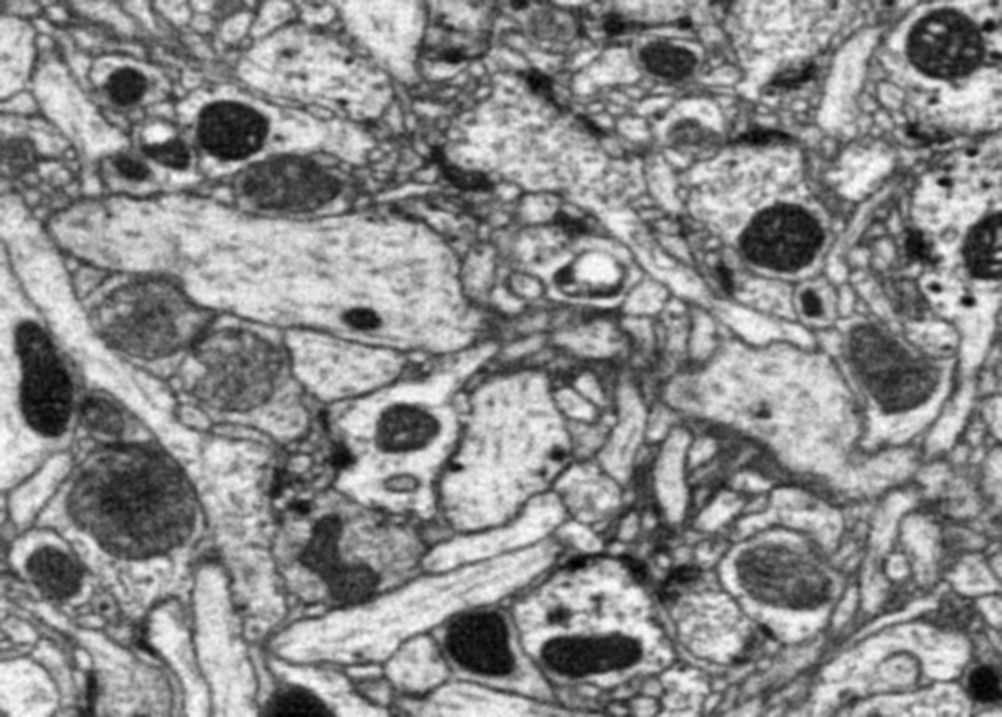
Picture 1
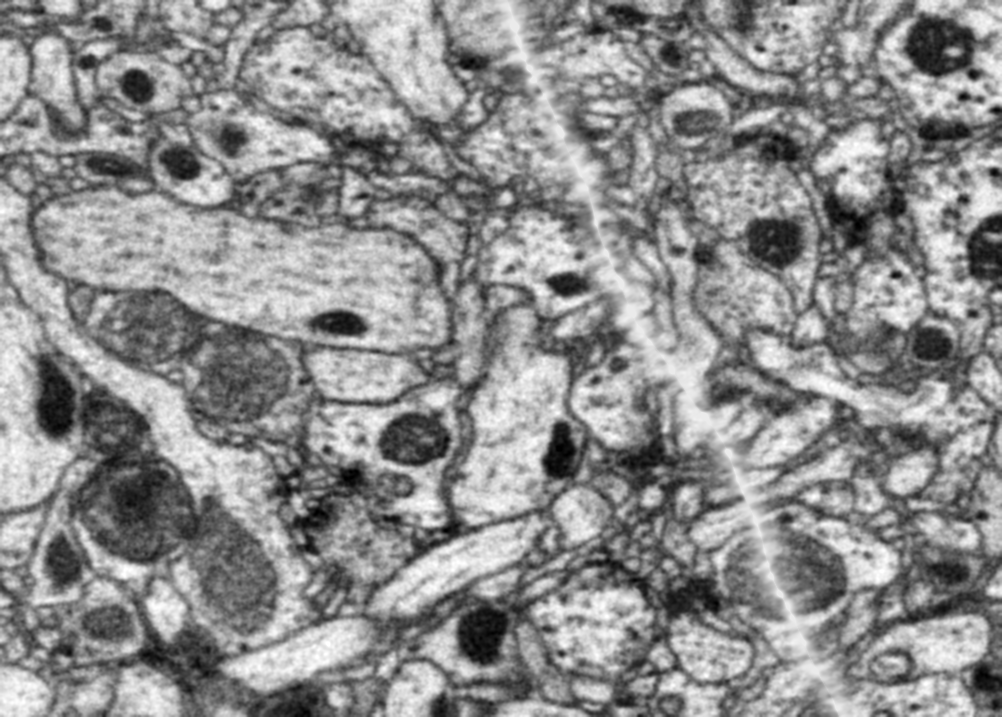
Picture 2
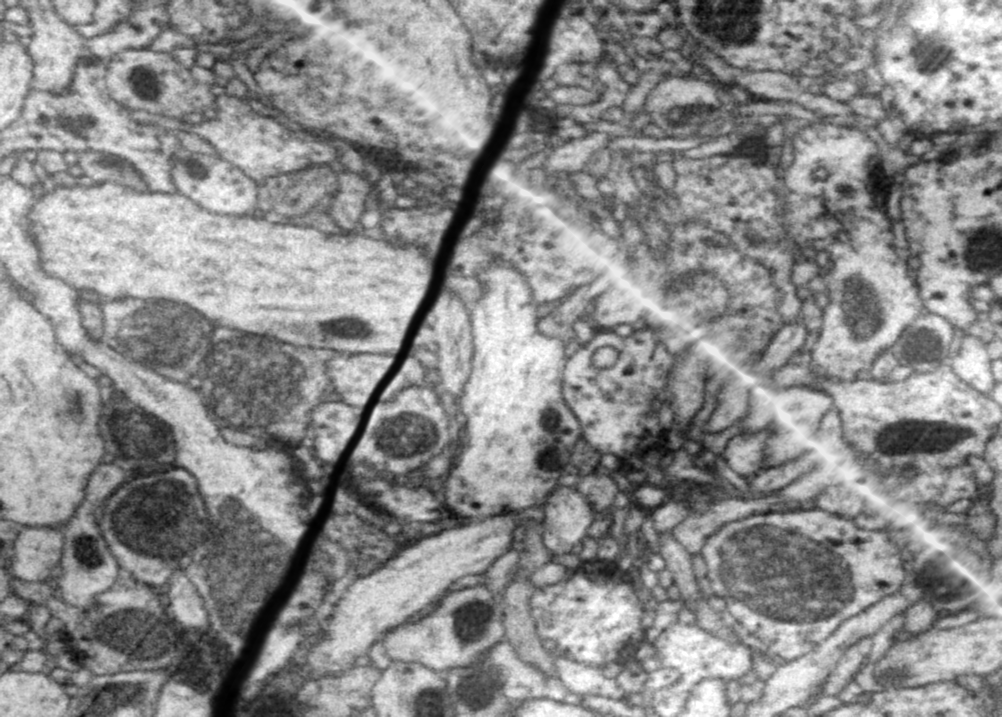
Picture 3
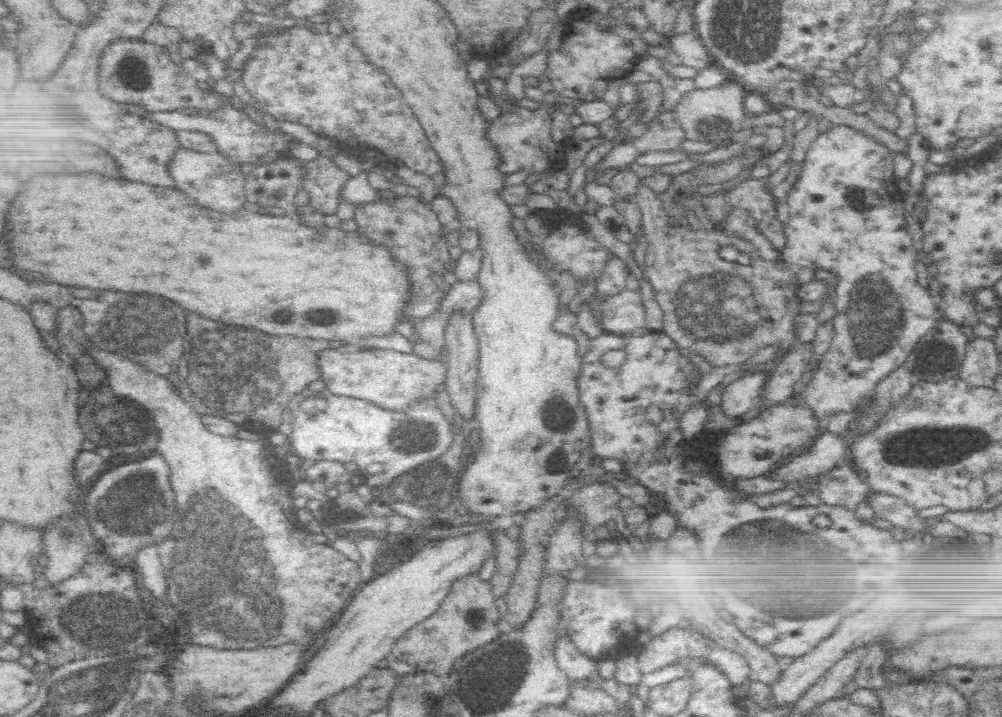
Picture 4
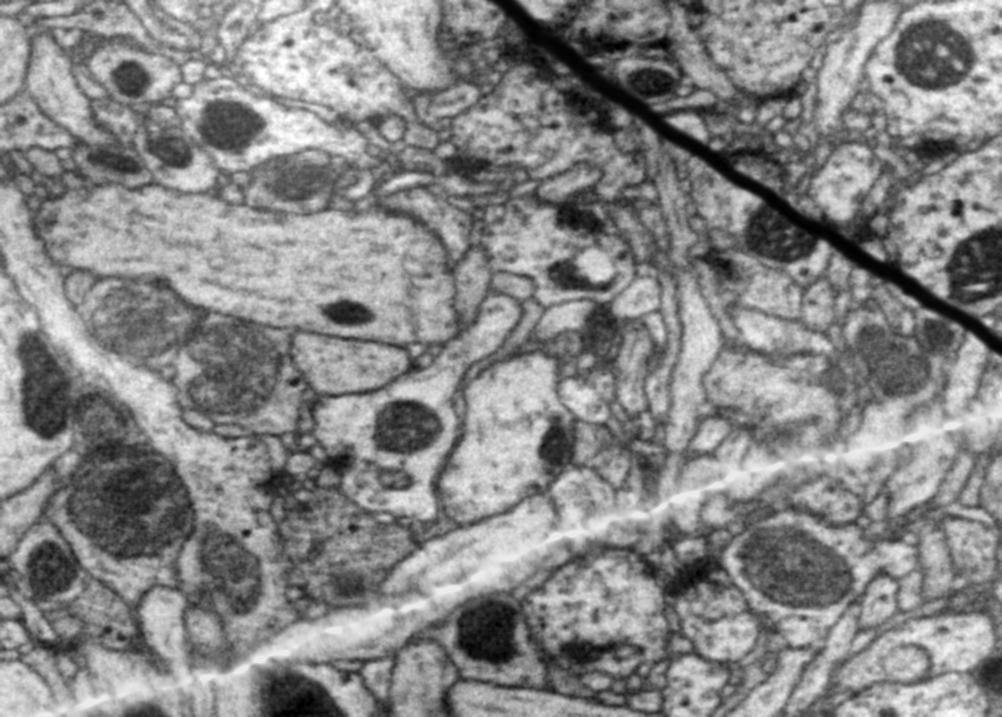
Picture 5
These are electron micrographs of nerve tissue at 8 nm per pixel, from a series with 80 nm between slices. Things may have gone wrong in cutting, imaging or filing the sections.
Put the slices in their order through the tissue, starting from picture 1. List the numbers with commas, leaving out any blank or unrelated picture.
1, 5, 2, 3, 4

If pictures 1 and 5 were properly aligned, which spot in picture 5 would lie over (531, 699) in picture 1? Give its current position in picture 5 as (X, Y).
(539, 695)

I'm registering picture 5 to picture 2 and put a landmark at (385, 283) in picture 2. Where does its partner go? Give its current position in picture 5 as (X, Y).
(381, 272)

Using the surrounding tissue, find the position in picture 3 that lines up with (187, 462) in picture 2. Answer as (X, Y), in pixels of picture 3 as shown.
(208, 469)

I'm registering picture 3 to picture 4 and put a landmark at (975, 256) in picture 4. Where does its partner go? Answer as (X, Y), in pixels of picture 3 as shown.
(961, 248)

